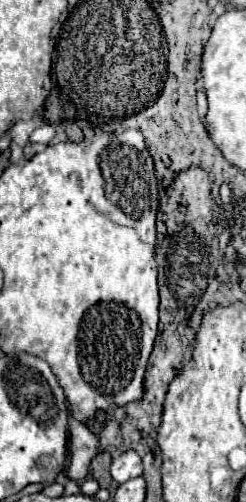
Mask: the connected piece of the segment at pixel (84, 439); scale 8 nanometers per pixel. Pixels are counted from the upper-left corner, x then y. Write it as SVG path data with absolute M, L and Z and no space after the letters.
M65 399L65 405L67 405L67 421L69 421L69 433L71 433L71 463L67 469L67 477L73 481L83 481L83 477L87 477L89 473L91 459L97 453L99 439L83 423L73 419L67 399Z

